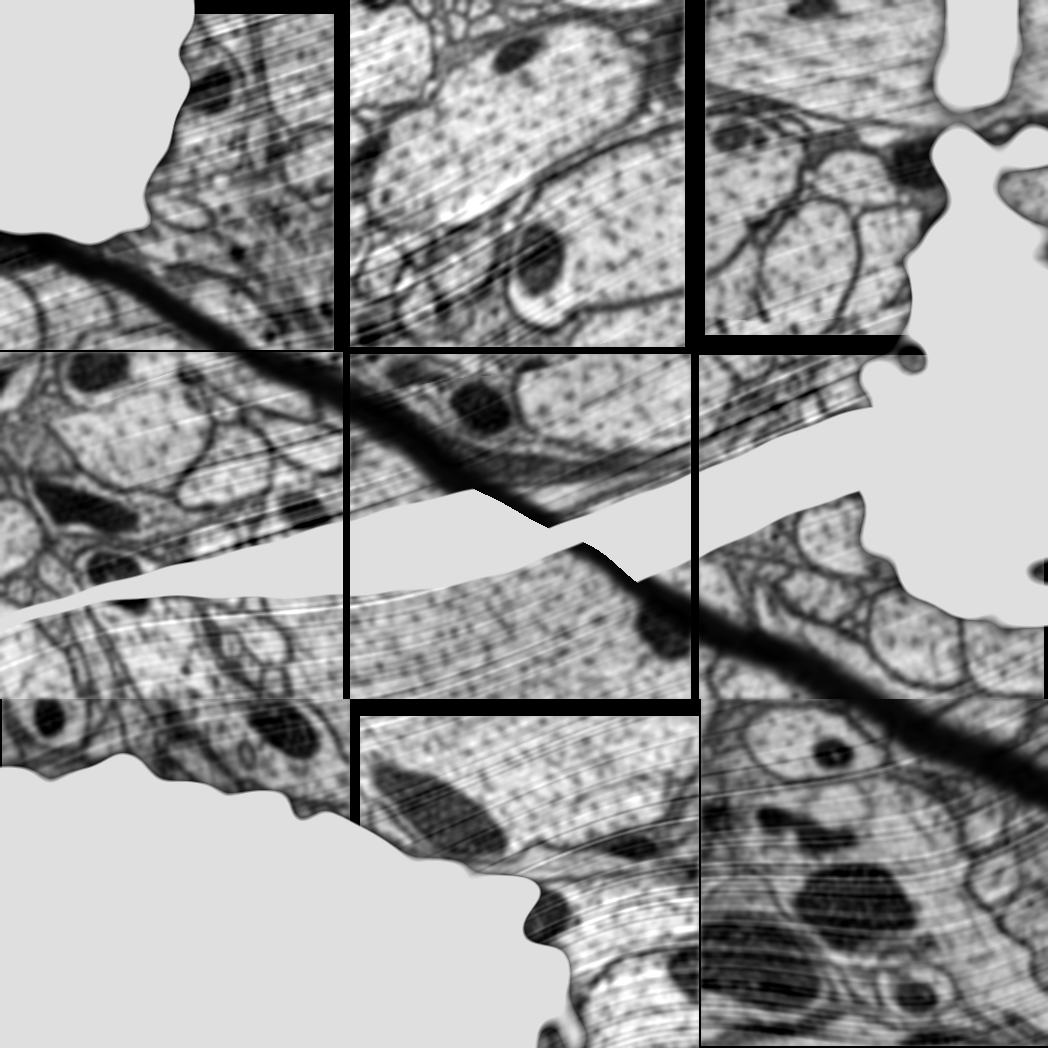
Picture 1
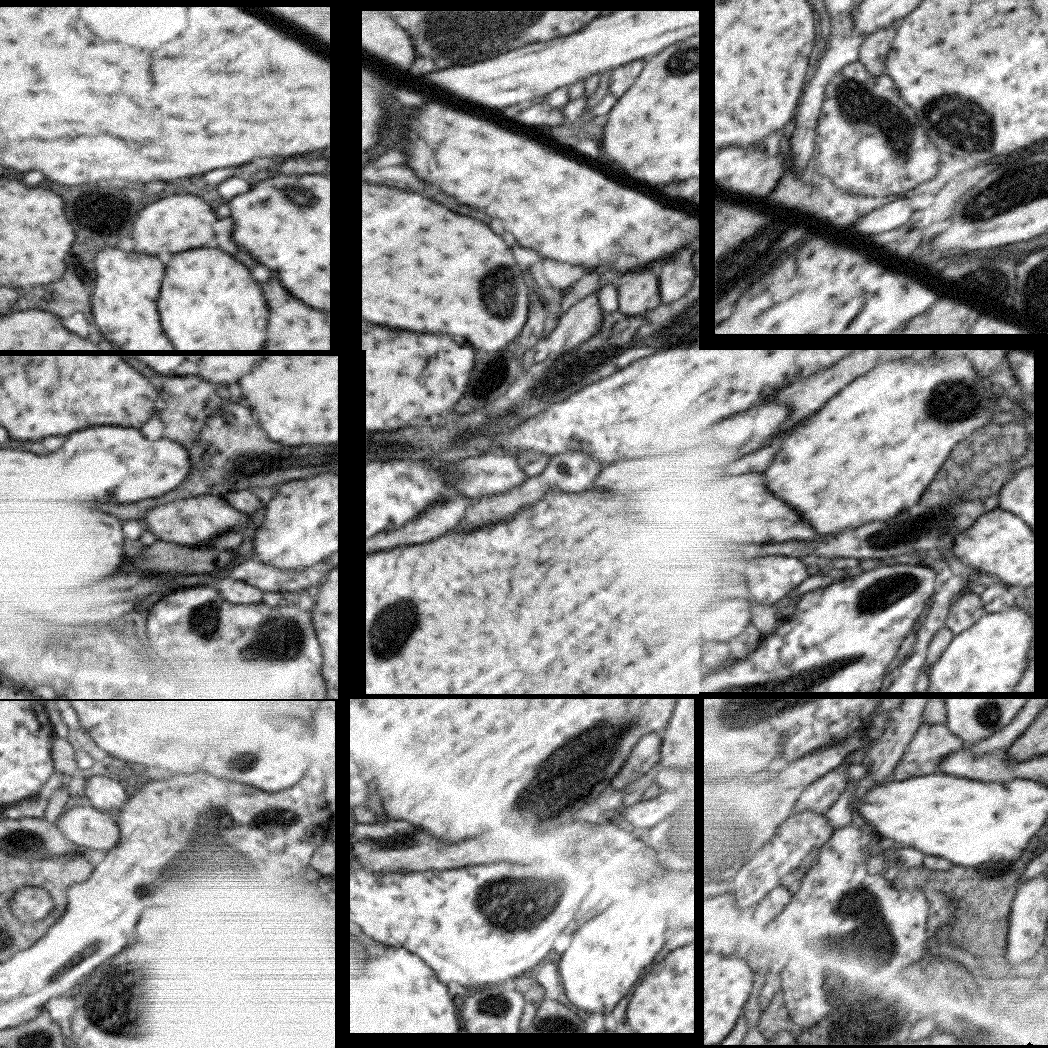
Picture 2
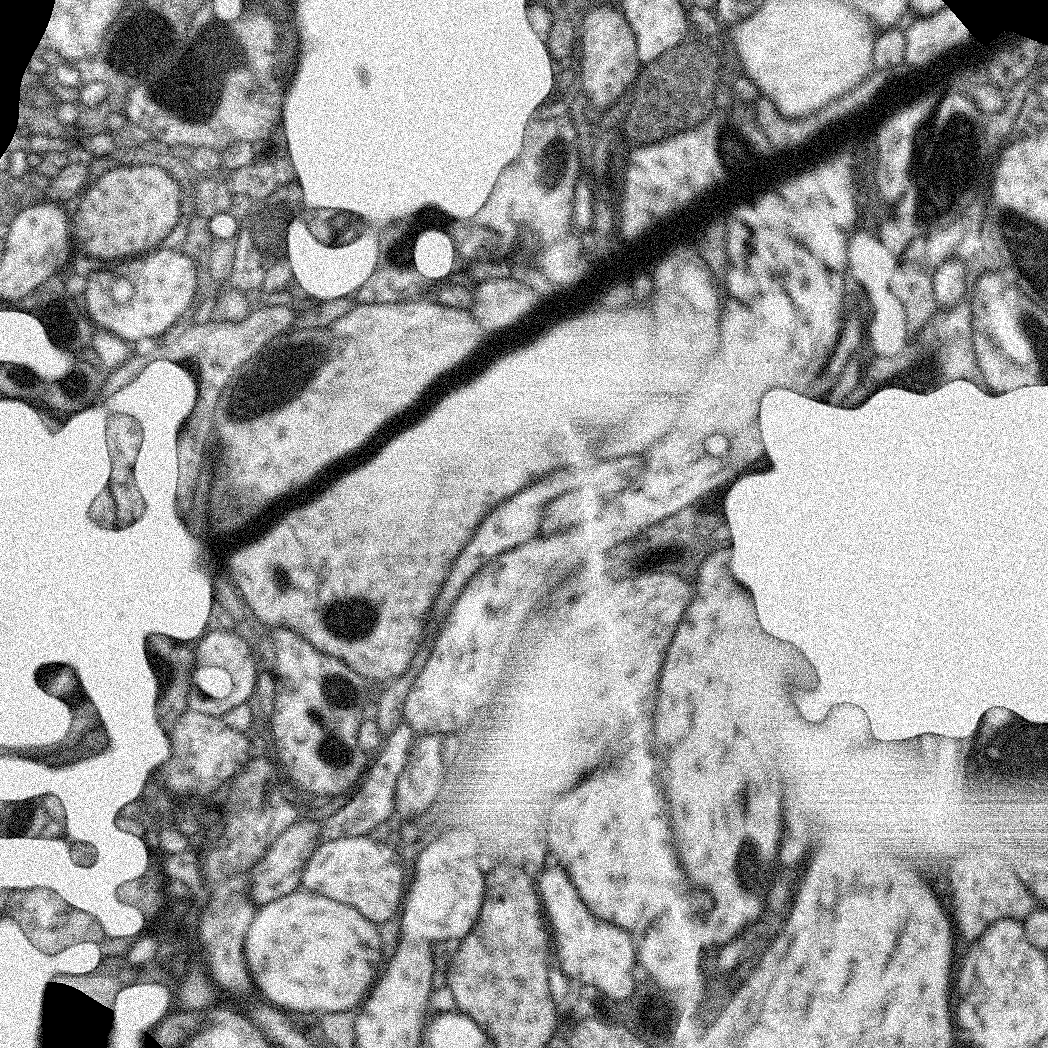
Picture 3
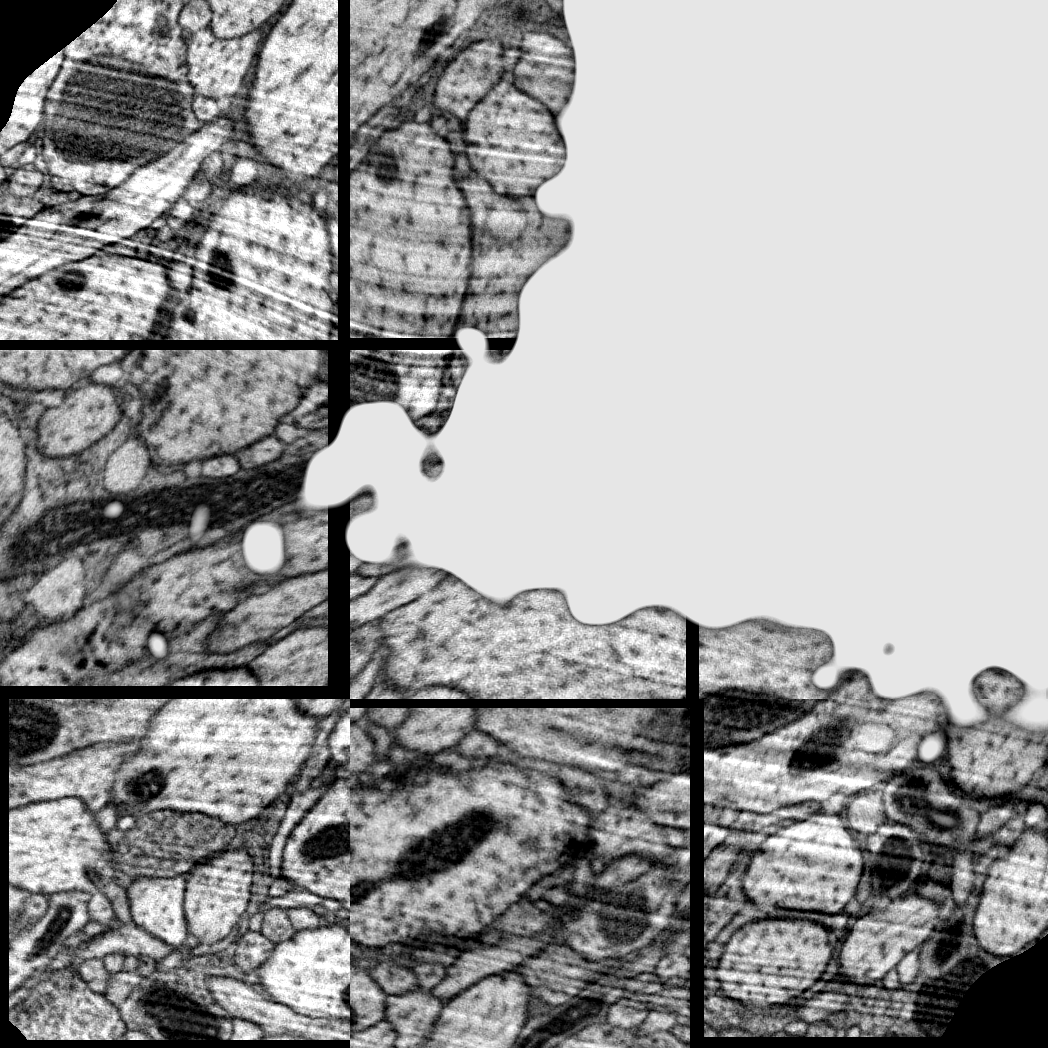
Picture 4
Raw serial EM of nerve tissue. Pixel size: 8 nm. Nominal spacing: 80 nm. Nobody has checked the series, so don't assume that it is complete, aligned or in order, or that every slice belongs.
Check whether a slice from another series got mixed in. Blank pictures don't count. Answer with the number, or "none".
none

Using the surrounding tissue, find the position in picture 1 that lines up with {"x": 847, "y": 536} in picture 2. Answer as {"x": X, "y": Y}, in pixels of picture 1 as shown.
{"x": 157, "y": 507}

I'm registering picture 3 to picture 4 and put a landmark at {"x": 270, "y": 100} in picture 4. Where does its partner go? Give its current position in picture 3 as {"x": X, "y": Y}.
{"x": 915, "y": 882}

